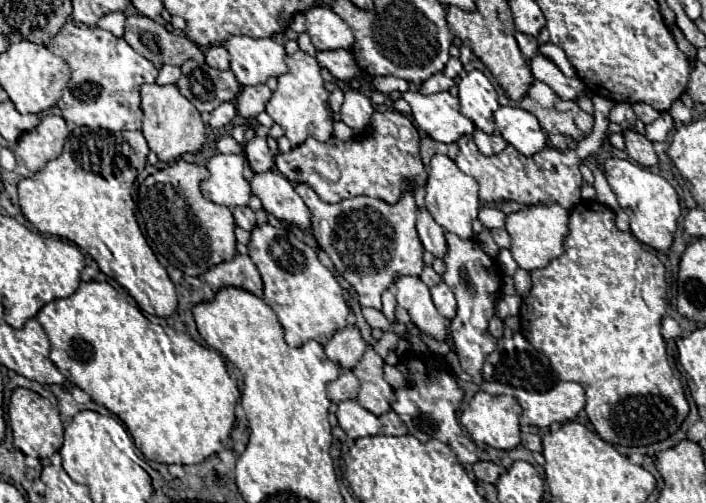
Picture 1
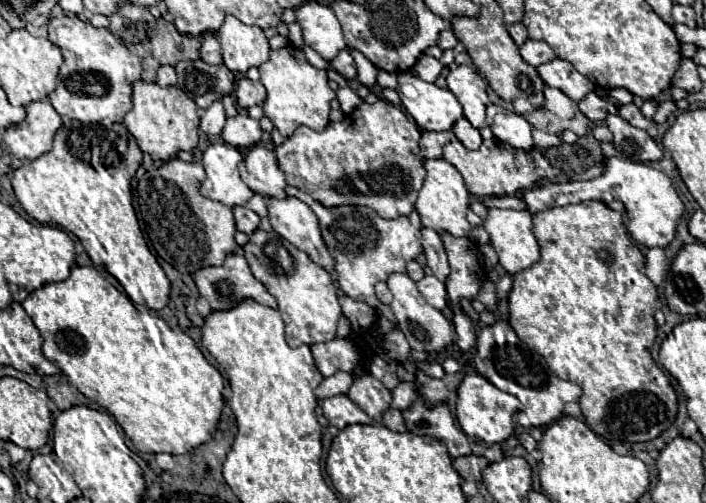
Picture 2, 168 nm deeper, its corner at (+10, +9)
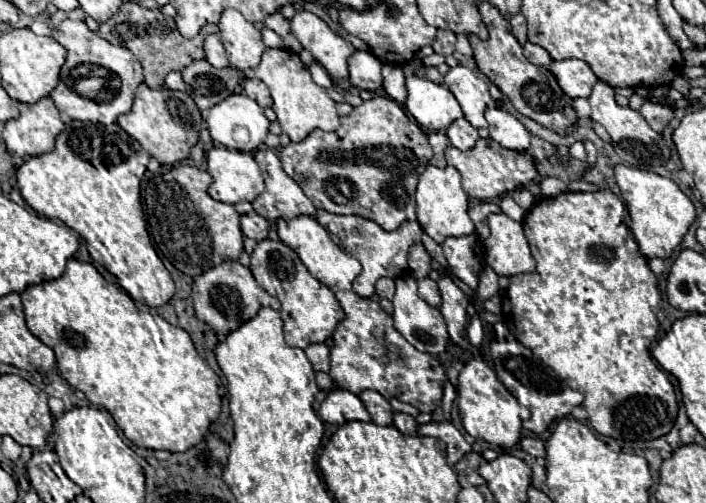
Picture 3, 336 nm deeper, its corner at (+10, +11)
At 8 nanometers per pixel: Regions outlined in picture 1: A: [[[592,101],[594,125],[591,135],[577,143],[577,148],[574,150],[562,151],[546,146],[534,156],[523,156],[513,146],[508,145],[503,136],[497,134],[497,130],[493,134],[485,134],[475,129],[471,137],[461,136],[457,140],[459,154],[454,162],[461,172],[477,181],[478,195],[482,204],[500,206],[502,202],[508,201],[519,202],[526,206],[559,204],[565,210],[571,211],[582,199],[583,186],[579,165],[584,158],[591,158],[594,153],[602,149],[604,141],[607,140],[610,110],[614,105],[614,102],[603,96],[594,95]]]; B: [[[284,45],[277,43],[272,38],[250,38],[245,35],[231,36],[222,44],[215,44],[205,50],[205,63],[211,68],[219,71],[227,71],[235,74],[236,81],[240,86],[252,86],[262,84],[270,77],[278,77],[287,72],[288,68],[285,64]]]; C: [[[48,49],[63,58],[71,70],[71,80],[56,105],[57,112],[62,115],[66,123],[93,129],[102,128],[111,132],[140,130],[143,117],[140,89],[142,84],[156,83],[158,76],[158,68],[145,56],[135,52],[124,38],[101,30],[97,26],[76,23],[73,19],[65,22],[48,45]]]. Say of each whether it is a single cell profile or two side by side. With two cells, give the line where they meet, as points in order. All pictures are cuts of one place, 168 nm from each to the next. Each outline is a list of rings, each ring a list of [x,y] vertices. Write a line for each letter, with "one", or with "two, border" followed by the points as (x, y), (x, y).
A: two, border (471, 137), (476, 147), (485, 155), (497, 153), (507, 144)
B: two, border (221, 45), (228, 53), (230, 68)
C: one

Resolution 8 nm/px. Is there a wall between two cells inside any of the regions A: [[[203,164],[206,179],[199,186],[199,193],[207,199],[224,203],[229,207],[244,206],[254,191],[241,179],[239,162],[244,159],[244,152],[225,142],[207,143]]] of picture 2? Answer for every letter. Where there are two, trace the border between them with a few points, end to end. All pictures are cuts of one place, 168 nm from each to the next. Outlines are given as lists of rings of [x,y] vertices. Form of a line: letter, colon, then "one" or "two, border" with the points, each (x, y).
A: one

